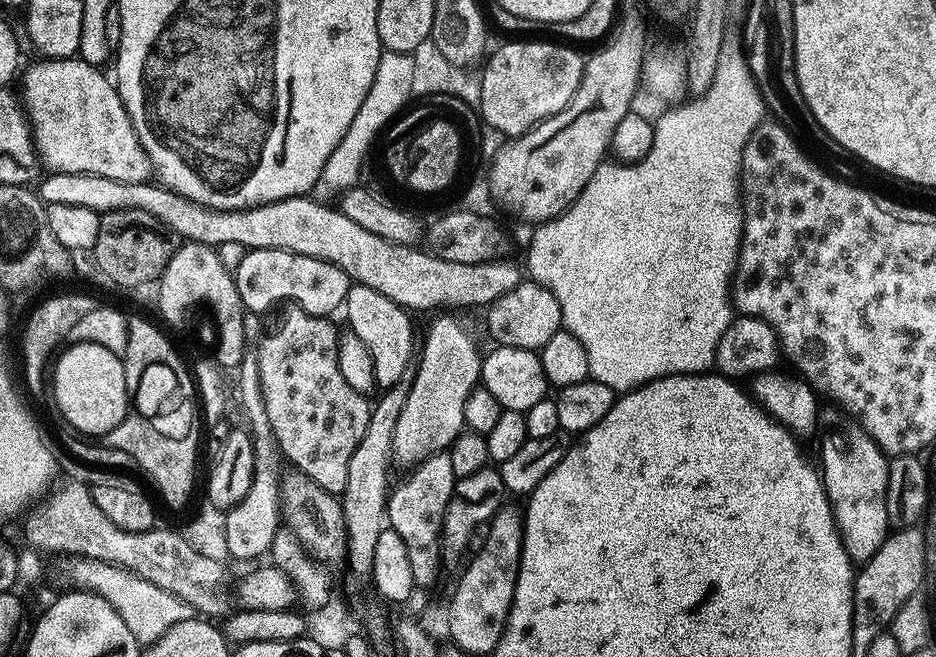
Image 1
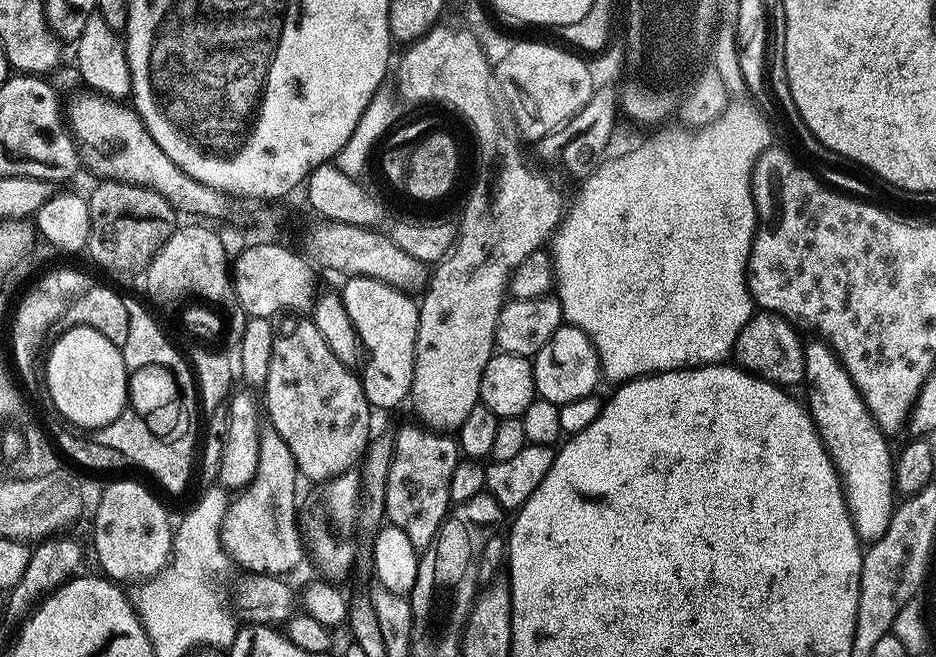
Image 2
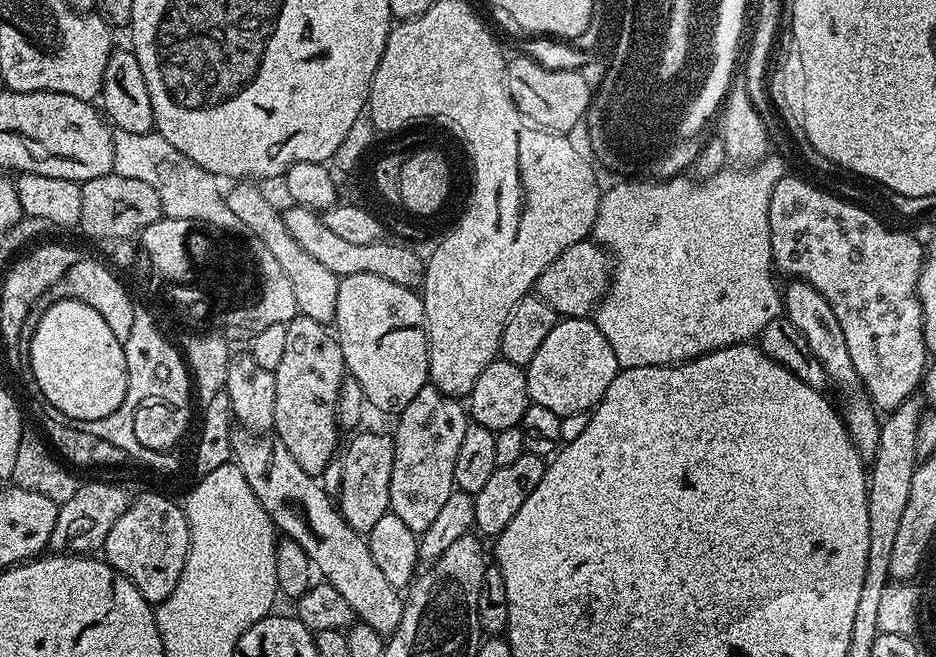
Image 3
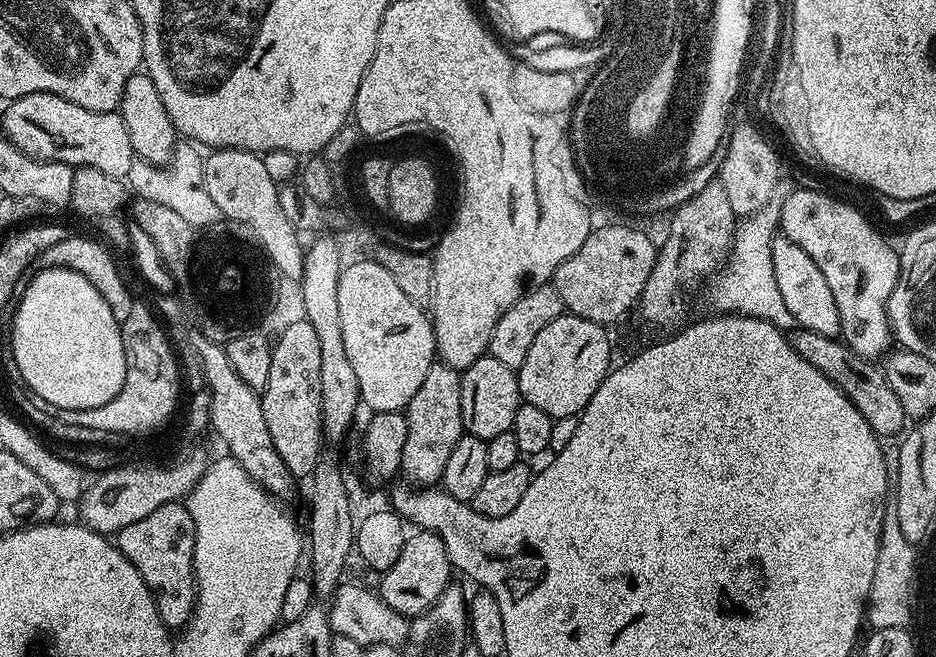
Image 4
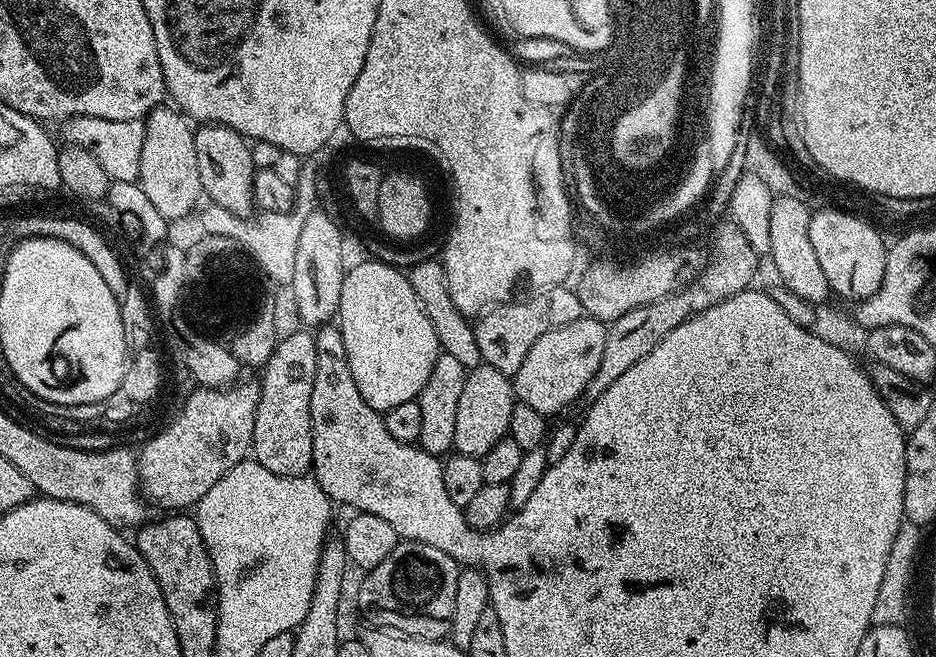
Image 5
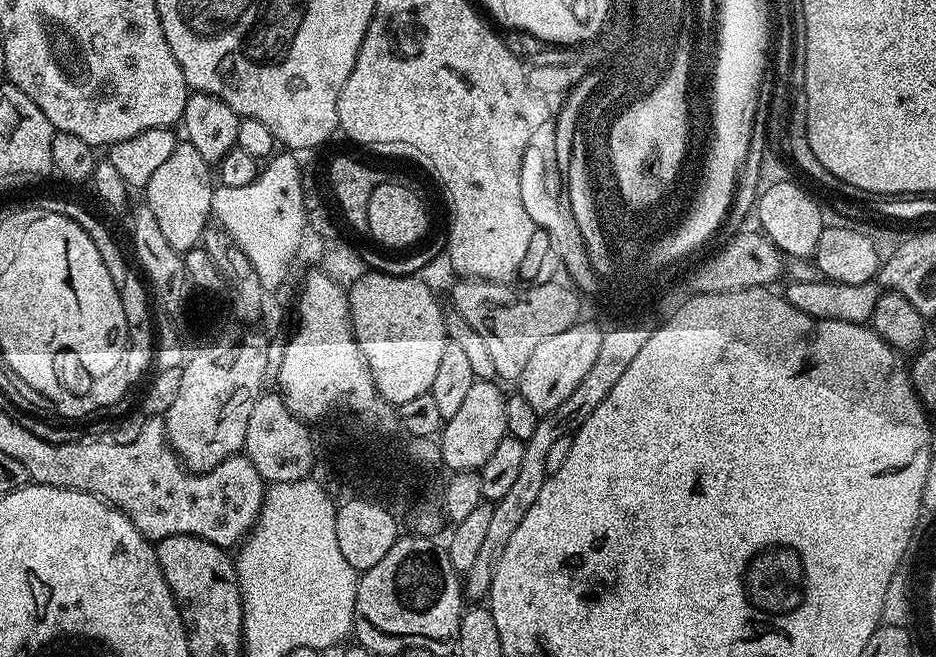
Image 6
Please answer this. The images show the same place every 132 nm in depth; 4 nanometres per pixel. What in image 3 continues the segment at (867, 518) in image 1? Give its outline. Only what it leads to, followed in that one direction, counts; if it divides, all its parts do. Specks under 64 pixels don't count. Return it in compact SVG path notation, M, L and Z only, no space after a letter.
M795 278L787 281L788 285L782 288L782 312L810 342L810 350L814 350L814 358L822 362L822 366L828 372L833 385L840 384L840 392L844 395L844 401L839 401L838 411L840 417L844 419L846 430L858 450L858 454L865 462L871 461L873 454L878 450L878 434L880 433L881 417L878 409L868 398L868 393L864 391L858 374L854 370L854 361L850 359L850 350L846 346L846 338L842 334L842 325L838 322L838 317L834 315L834 310L830 310L830 302L827 296L818 294L814 286L810 286L804 280Z

